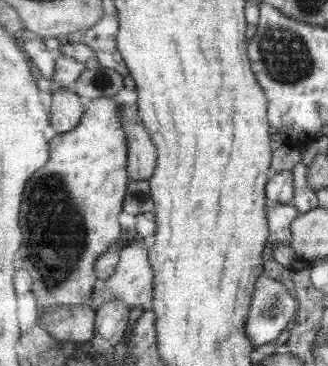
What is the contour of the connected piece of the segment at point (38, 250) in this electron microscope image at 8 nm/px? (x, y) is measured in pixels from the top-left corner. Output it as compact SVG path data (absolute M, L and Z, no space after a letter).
M109 97L93 101L76 130L55 134L52 159L36 173L28 185L28 199L24 199L28 235L20 257L34 276L40 317L50 306L77 306L93 297L99 278L96 263L122 235L120 216L132 181L129 151L122 107Z

